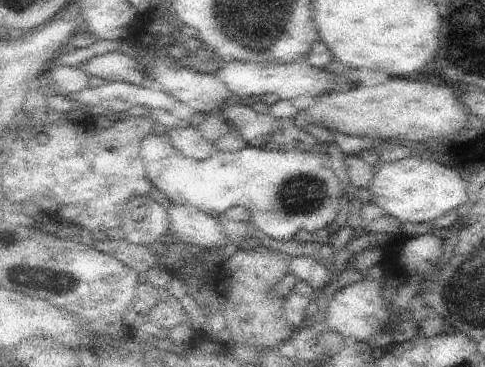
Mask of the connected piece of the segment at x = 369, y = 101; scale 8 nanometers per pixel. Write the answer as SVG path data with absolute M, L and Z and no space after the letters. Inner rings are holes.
M394 78L377 86L356 85L315 97L314 105L305 109L308 119L318 127L344 135L368 139L398 138L401 141L425 142L432 138L451 140L469 116L452 87L430 81Z

